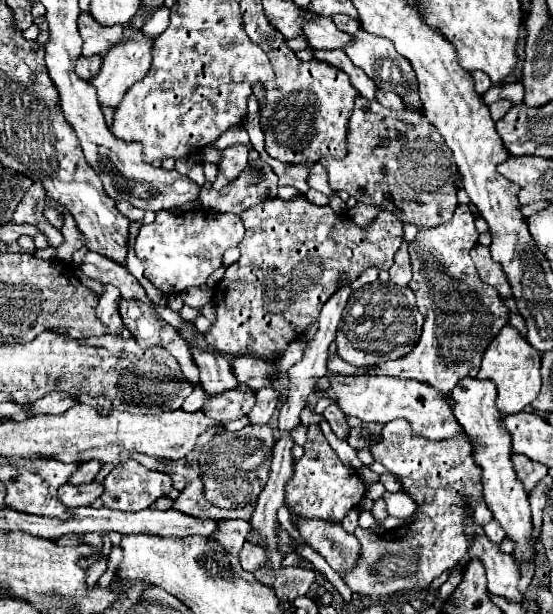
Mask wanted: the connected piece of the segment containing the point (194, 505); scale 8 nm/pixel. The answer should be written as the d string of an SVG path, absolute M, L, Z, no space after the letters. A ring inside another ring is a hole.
M195 479L173 501L173 509L181 511L185 515L191 515L191 517L199 517L199 519L242 519L249 522L255 504L256 502L246 505L238 511L227 511L219 509L215 505L209 505L209 501L205 501L205 497L201 497L201 479Z

